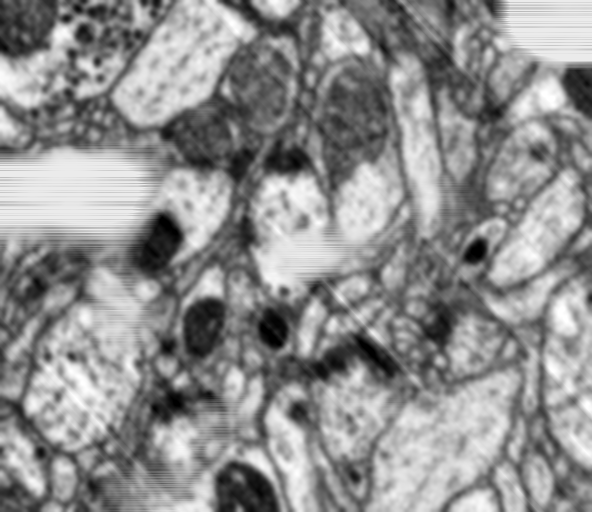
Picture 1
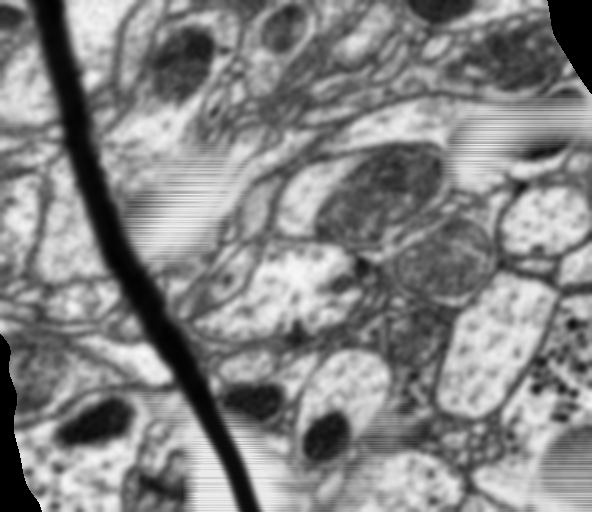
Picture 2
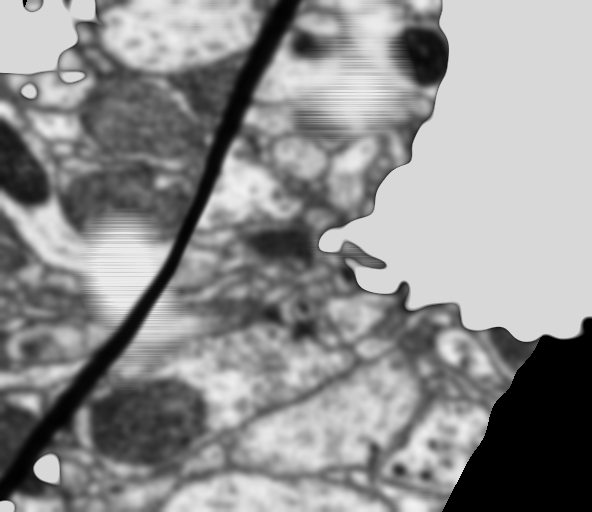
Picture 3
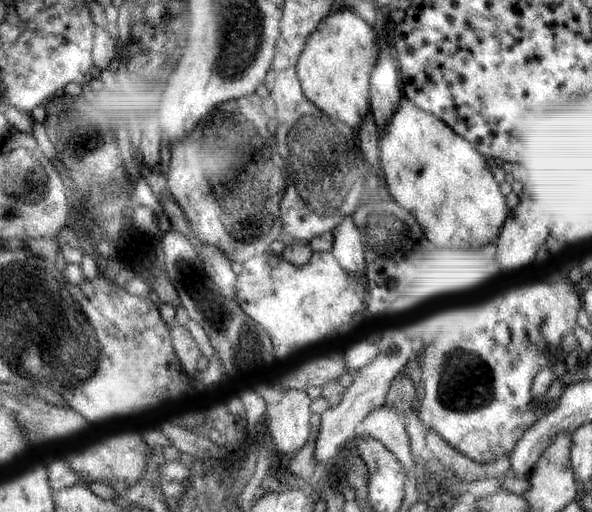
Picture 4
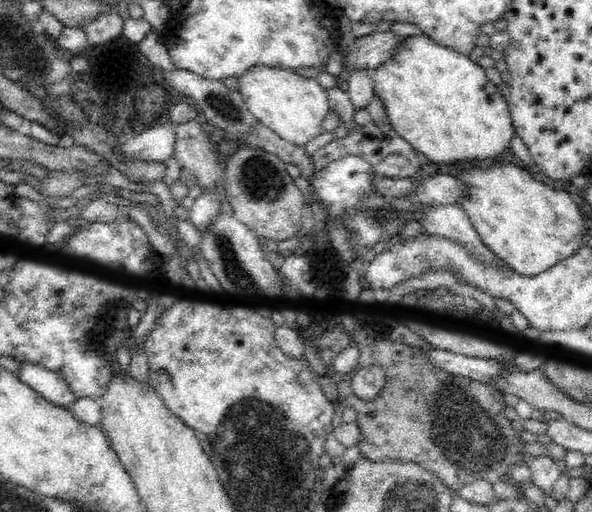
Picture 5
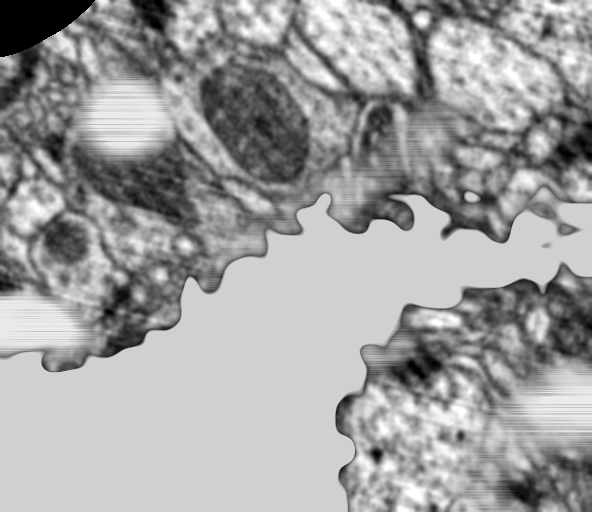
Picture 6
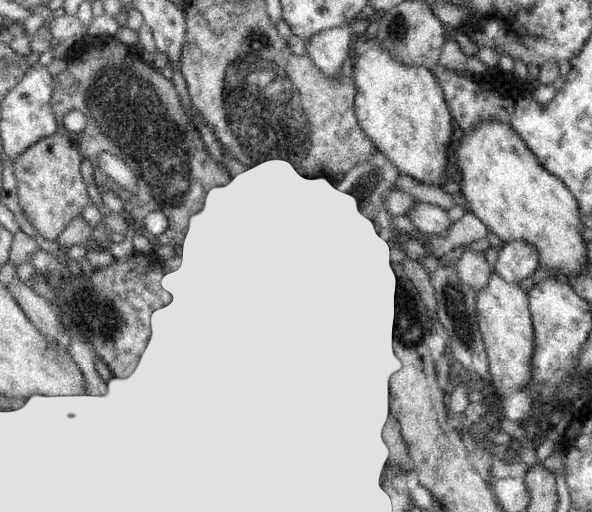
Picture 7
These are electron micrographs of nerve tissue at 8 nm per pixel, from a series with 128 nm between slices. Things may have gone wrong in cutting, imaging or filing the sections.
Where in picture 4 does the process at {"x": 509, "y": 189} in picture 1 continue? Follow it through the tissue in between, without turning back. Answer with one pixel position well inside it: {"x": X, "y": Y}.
{"x": 21, "y": 194}

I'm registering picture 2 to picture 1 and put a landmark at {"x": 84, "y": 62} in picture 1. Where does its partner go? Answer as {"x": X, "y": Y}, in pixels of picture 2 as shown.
{"x": 533, "y": 425}

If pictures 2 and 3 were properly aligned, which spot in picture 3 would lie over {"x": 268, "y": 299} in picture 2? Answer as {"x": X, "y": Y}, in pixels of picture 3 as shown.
{"x": 250, "y": 191}

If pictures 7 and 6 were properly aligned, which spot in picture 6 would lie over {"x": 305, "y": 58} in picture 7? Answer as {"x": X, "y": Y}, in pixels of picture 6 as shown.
{"x": 266, "y": 50}

